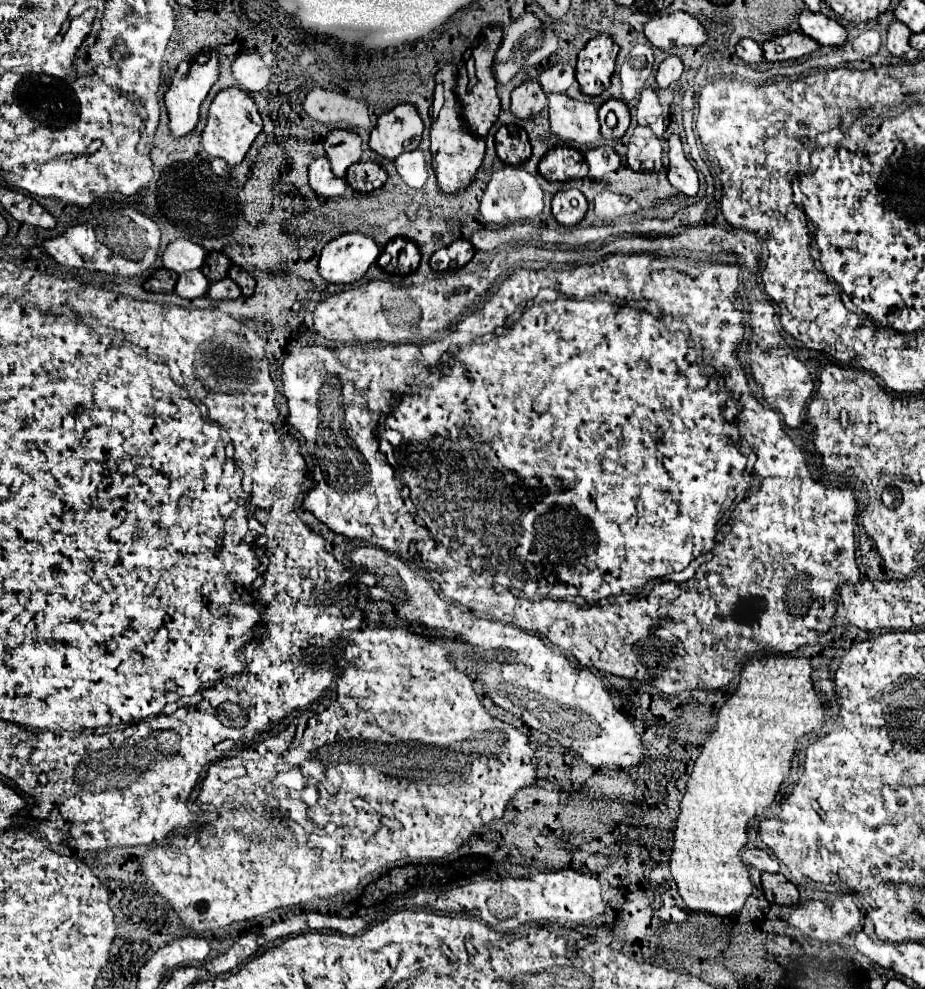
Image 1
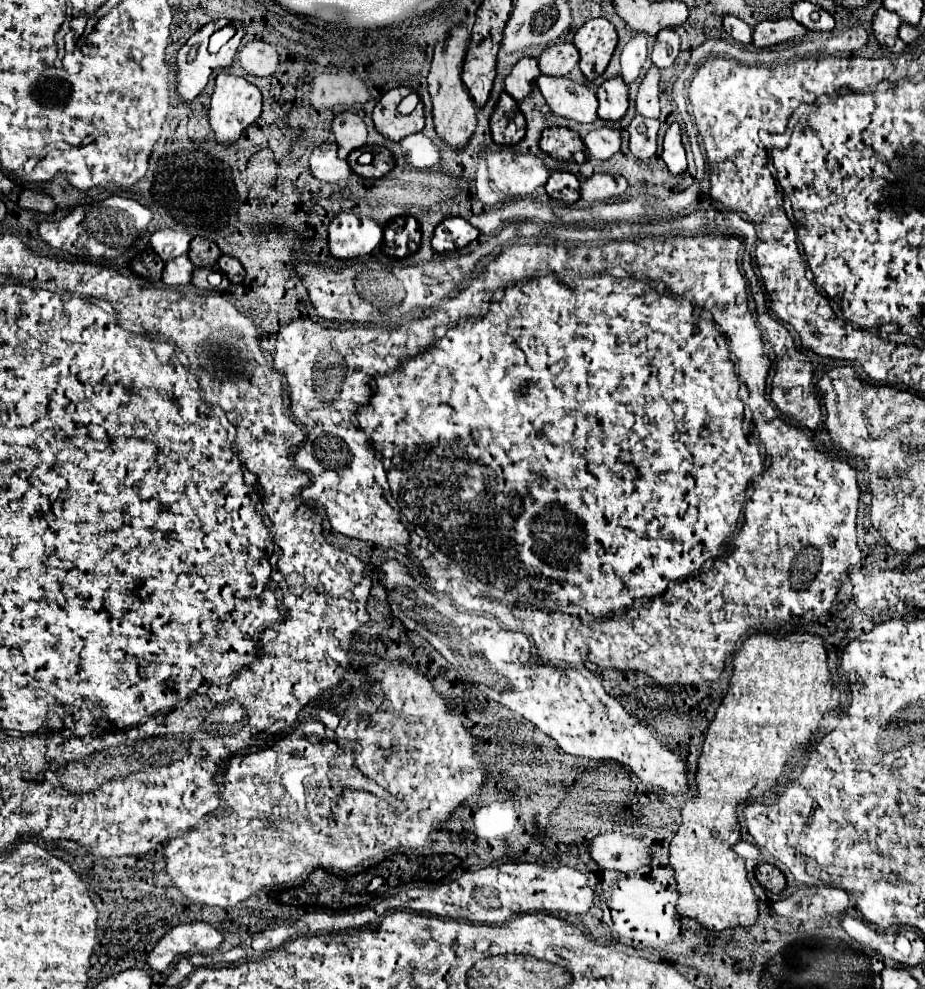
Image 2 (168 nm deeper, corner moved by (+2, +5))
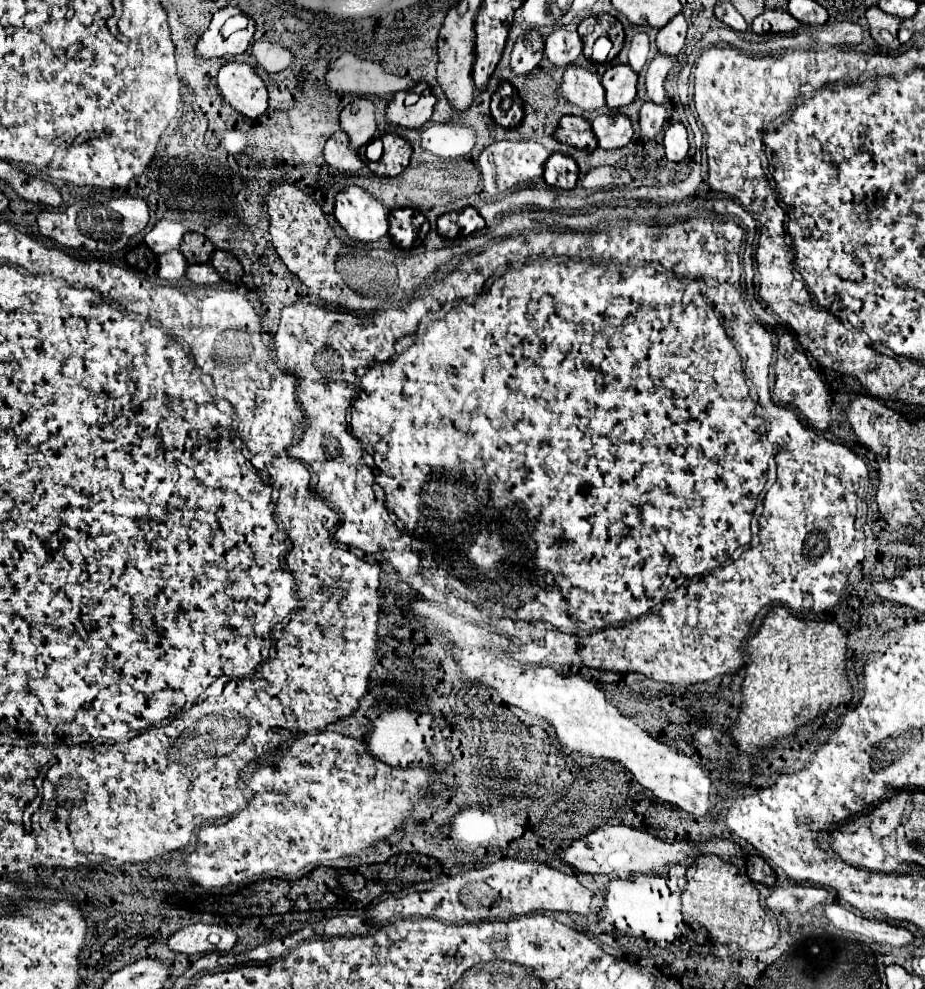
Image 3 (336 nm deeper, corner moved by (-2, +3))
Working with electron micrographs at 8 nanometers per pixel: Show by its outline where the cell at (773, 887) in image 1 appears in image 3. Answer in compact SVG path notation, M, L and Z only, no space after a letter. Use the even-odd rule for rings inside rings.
M751 855L751 857L747 857L747 863L745 865L747 865L747 875L749 875L751 881L761 883L761 885L767 885L767 887L773 887L775 885L775 873L769 867L769 863L765 863L761 857Z

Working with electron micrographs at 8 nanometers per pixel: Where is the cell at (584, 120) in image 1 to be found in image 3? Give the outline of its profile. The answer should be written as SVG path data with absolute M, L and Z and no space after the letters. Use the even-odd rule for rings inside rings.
M567 67L561 91L569 103L581 107L583 111L595 111L605 107L605 89L601 85L601 77L583 67Z

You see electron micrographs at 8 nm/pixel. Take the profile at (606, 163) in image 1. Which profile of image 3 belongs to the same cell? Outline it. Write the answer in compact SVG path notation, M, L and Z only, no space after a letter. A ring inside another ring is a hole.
M597 115L593 119L593 133L601 149L619 149L625 147L633 137L633 125L627 115Z

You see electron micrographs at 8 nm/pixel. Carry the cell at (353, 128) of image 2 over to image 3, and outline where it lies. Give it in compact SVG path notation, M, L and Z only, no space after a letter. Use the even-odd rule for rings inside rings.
M357 97L349 105L345 105L341 111L341 129L349 135L349 147L353 151L367 145L377 131L373 101L367 97Z

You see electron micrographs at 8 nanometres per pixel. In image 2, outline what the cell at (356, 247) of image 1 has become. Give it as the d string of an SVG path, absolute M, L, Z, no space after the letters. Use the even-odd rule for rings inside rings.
M339 213L329 225L329 251L335 259L355 259L373 253L383 241L383 229L373 219Z

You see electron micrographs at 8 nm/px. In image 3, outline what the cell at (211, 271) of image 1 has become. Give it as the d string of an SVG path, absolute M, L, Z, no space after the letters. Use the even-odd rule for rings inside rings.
M187 231L183 241L181 241L181 249L179 251L187 259L187 263L209 263L215 247L207 237Z

